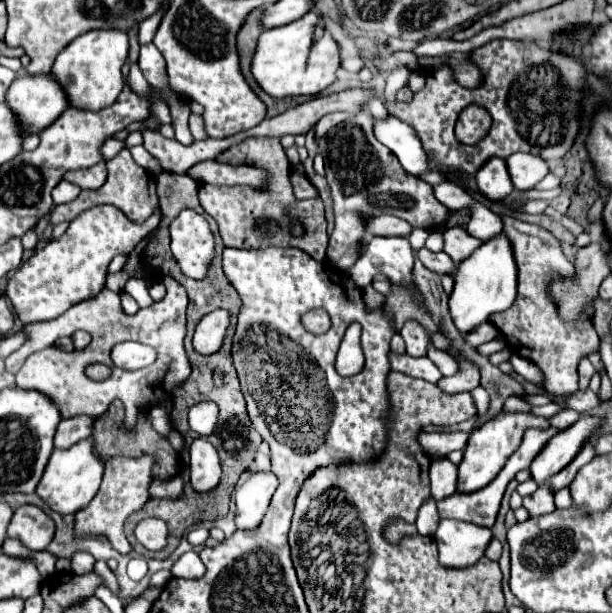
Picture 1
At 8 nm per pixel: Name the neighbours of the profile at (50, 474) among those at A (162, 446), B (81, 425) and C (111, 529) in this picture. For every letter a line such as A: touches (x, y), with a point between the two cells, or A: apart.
A: touches (95, 451)
B: touches (73, 444)
C: touches (96, 491)

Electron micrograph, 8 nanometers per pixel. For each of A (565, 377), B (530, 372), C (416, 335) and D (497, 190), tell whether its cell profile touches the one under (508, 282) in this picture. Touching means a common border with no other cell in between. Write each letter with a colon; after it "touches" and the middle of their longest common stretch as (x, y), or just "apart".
A: touches (516, 279)
B: apart
C: apart
D: apart

